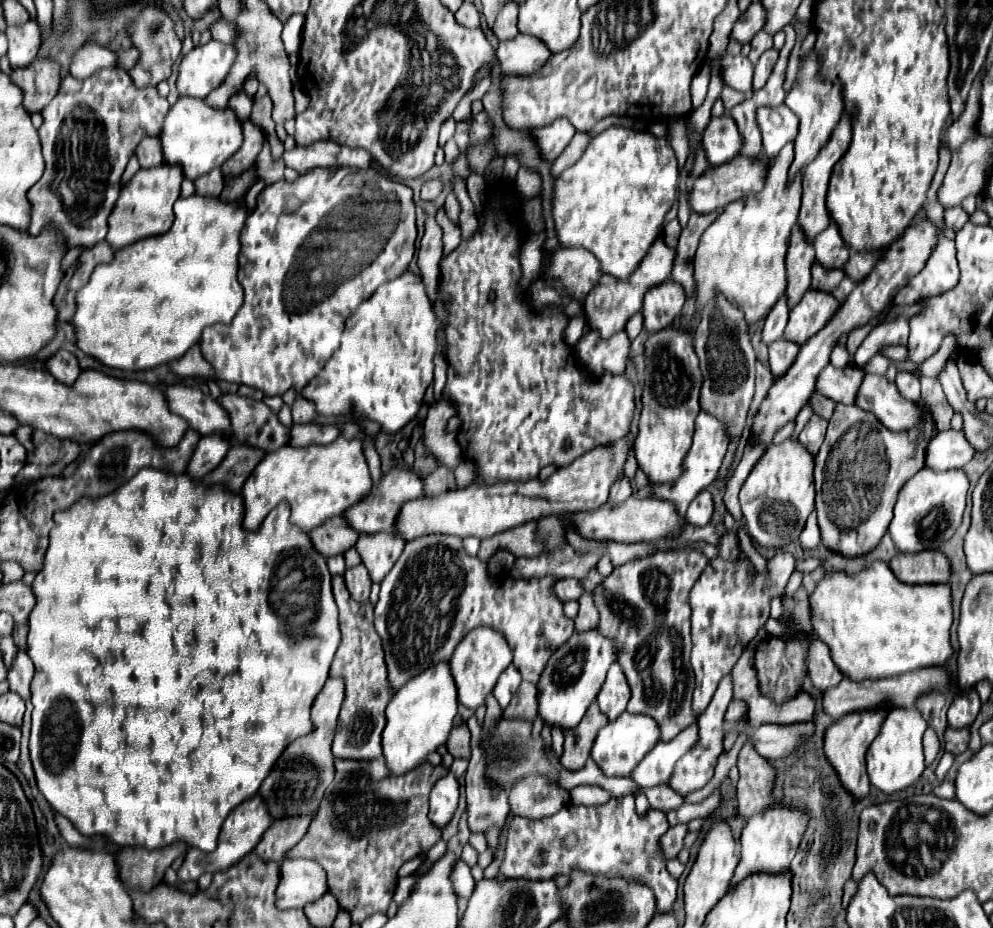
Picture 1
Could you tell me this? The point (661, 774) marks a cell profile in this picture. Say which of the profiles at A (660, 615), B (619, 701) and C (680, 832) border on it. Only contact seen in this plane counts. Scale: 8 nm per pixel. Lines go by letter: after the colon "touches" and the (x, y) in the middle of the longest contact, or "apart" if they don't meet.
A: touches (678, 733)
B: apart
C: apart

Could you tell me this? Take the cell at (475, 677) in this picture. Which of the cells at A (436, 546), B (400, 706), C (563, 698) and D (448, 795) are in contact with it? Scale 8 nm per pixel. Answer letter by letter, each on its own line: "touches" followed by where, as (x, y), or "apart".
A: touches (493, 629)
B: touches (454, 681)
C: apart
D: apart

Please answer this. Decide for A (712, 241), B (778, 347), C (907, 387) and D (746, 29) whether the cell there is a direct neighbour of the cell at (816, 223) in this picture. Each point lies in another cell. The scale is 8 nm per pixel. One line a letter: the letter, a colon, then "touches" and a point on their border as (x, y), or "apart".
A: touches (800, 197)
B: apart
C: apart
D: apart

